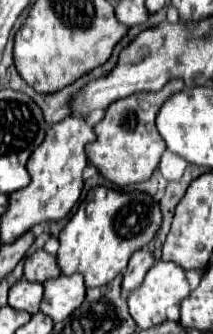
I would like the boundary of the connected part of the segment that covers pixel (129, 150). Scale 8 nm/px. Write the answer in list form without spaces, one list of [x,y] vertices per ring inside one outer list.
[[[175,78],[167,82],[167,86],[159,92],[139,92],[115,100],[107,108],[103,120],[93,128],[97,140],[85,146],[89,164],[93,164],[101,176],[105,176],[109,182],[113,182],[119,188],[149,180],[161,160],[161,154],[165,152],[165,142],[155,128],[155,116],[163,106],[163,102],[181,88],[183,82]]]

